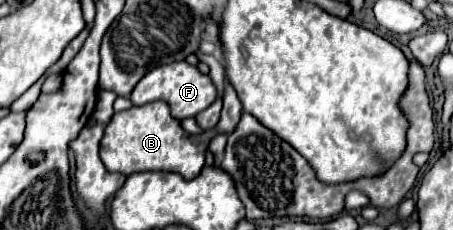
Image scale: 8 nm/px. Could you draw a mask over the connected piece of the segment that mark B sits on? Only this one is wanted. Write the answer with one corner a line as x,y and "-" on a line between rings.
229,84
225,88
223,96
223,112
217,128
211,130
211,134
199,134
191,136
181,130
179,120
175,120
169,114
169,106
161,100
149,102
145,106
131,106
129,110
115,112
105,126
105,134
101,138
99,156
109,172
121,172
121,174
133,174
133,172
145,172
145,170
163,170
163,172
177,172
185,180
193,180
201,168
205,166
205,152
209,146
209,140
213,140
217,134
231,134
235,126
241,120
241,102
237,93

